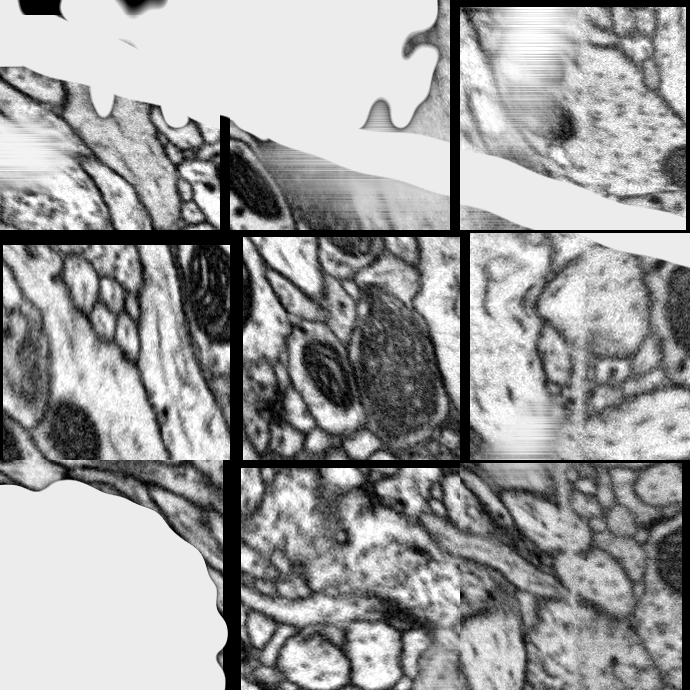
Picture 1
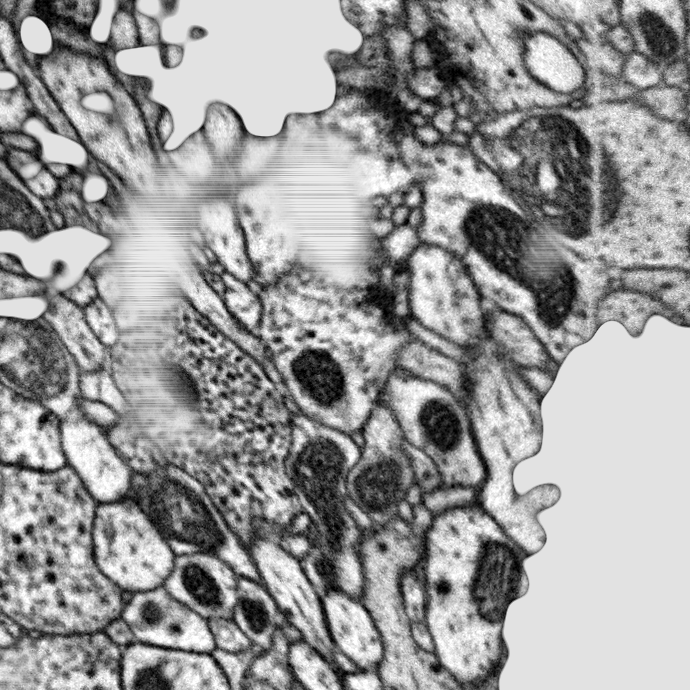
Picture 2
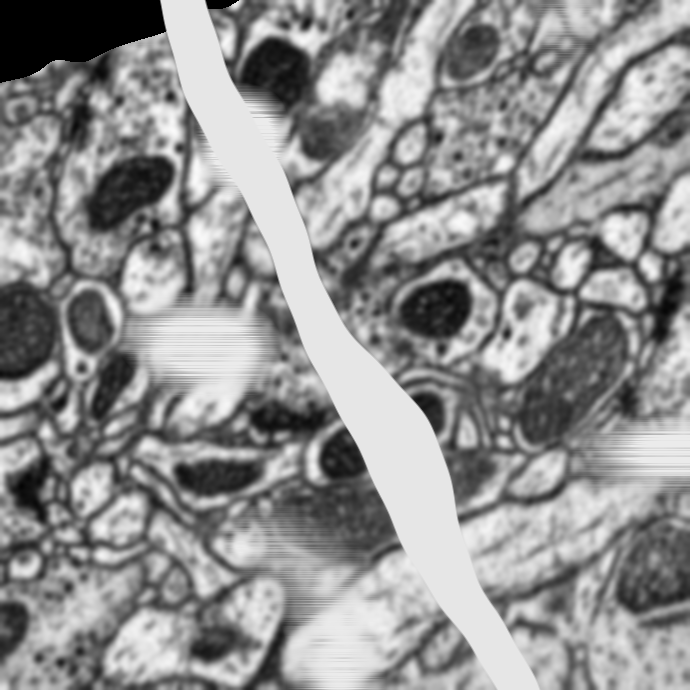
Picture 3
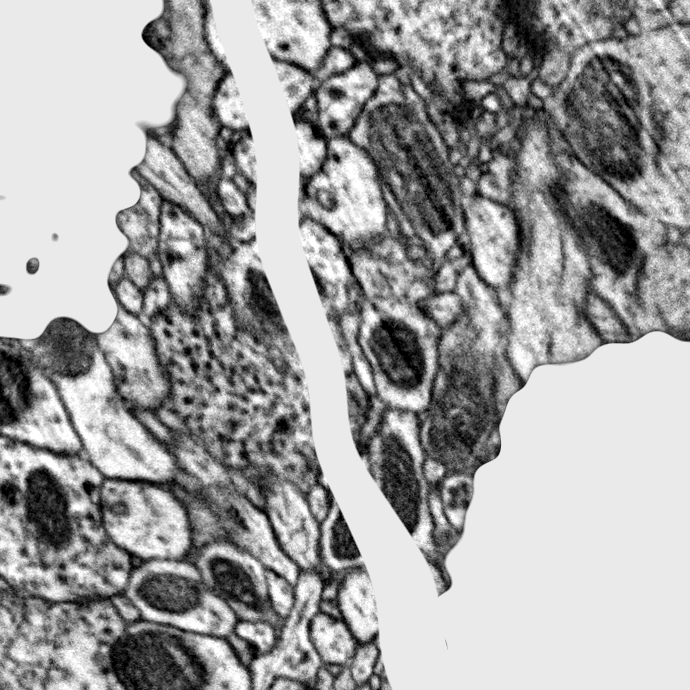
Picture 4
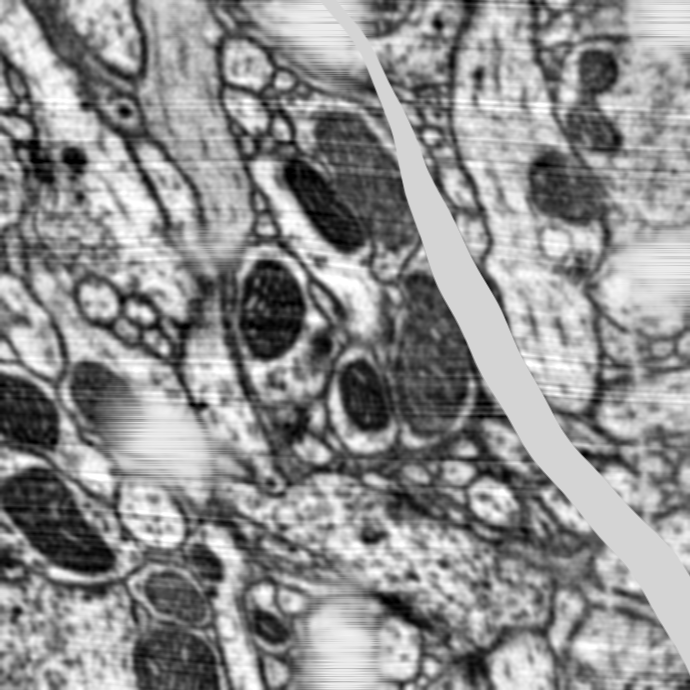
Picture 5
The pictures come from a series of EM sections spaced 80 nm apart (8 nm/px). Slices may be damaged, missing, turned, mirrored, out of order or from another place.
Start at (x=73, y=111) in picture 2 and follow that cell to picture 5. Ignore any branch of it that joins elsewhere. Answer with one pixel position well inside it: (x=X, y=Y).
(x=97, y=3)

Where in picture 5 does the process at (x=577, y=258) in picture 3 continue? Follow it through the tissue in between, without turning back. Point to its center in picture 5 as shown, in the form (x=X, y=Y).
(x=246, y=109)

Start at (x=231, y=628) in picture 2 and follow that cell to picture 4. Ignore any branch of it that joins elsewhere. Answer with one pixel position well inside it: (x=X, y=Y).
(x=262, y=635)

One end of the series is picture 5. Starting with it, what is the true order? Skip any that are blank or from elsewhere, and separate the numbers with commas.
5, 1, 3, 4, 2

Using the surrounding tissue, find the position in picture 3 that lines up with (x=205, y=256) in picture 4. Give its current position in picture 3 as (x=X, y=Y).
(x=457, y=243)

